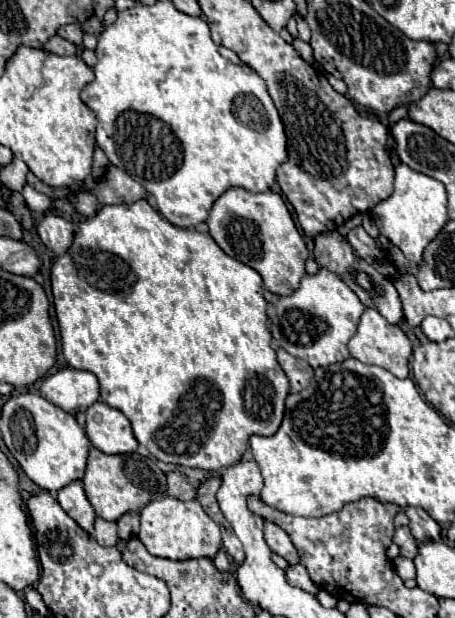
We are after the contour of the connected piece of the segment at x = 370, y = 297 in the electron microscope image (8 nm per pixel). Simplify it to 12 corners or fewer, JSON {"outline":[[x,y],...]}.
{"outline":[[338,231],[314,239],[314,259],[332,267],[366,307],[392,325],[404,319],[388,277],[358,259]]}

